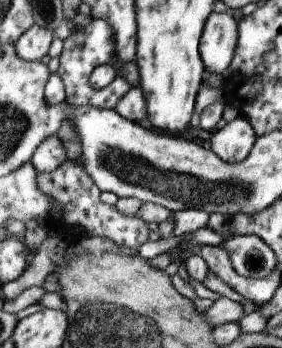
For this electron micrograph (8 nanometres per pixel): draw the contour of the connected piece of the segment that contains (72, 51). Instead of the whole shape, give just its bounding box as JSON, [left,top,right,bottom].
[57,19,131,109]

